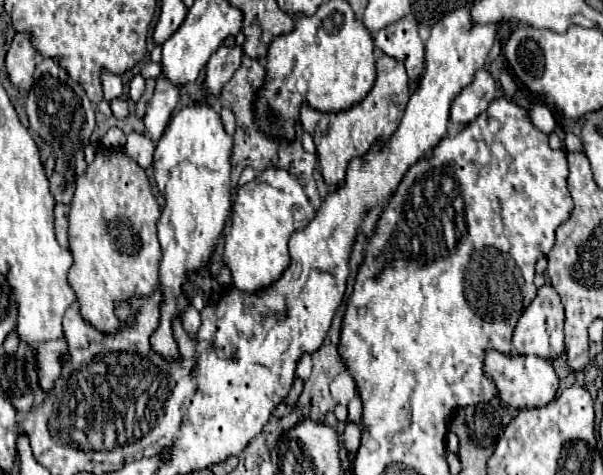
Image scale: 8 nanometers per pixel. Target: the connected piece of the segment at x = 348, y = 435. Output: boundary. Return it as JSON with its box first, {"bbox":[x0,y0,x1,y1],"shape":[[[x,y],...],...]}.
{"bbox":[343,421,361,453],"shape":[[[359,421],[347,423],[347,429],[343,433],[343,443],[345,443],[347,451],[355,453],[359,449],[359,441],[361,441],[361,423]]]}

